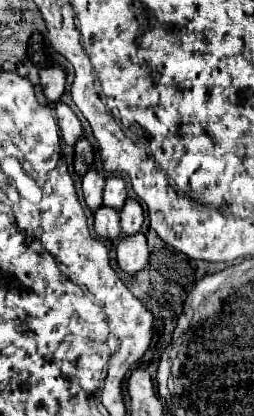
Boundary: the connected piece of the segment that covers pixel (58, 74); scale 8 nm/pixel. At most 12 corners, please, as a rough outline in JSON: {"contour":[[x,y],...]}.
{"contour":[[60,67],[40,69],[46,101],[58,103],[66,75]]}

